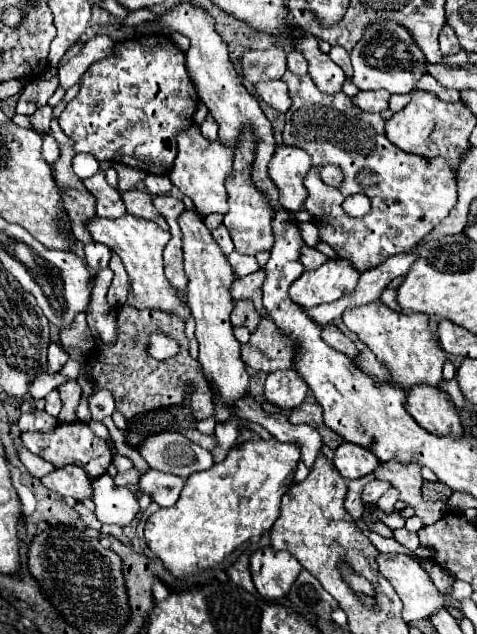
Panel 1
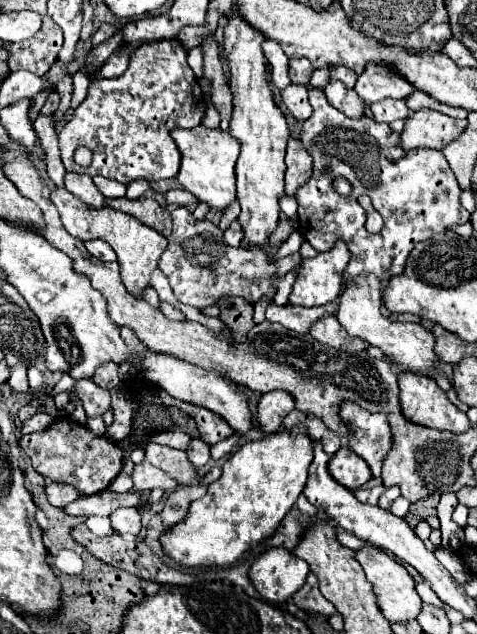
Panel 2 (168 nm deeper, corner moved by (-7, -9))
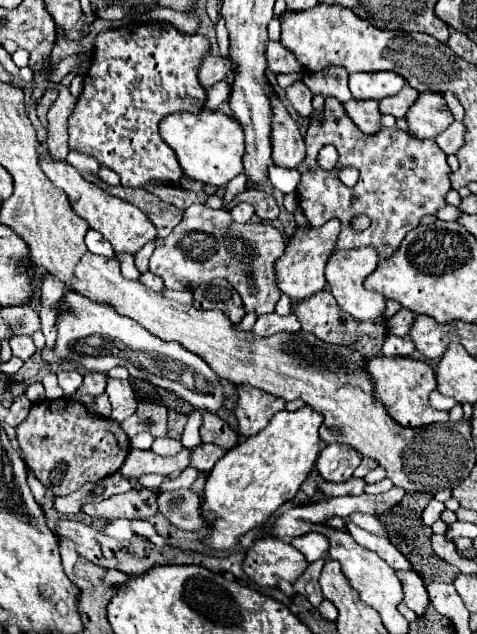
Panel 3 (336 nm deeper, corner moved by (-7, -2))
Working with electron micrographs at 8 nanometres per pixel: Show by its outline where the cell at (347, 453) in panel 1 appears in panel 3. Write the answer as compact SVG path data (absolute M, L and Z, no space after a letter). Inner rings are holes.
M329 444L321 450L315 470L327 482L345 482L353 476L355 468L361 464L361 456L353 446Z

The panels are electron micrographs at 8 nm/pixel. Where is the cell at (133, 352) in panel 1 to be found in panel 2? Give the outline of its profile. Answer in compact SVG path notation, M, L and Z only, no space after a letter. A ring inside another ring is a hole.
M157 391L157 397L165 403L165 405L175 405L179 409L183 409L185 413L189 413L195 421L197 421L197 429L199 429L199 437L201 441L205 441L207 445L215 445L227 437L231 437L235 431L229 429L229 423L225 423L225 419L217 417L215 413L203 409L203 407L195 407L195 405L187 405L183 401L177 401L173 397L169 397L165 391Z

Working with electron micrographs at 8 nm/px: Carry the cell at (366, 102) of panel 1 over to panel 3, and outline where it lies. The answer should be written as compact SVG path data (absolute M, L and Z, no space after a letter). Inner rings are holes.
M409 84L403 86L403 90L395 96L387 96L379 102L379 110L381 114L391 114L395 118L403 118L407 114L407 110L411 108L411 104L417 100L419 92L413 90Z

